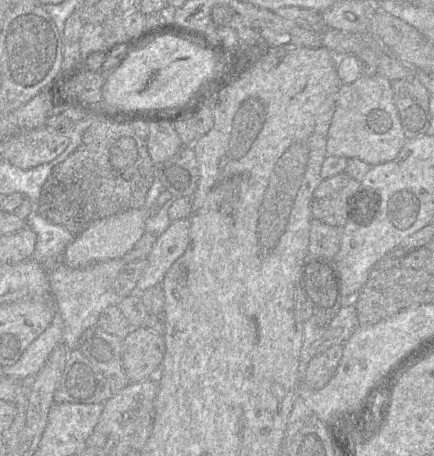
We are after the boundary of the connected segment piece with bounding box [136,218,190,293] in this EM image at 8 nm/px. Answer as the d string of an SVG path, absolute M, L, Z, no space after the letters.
M179 219L171 222L169 227L155 241L146 259L146 268L137 281L136 291L161 284L172 264L184 254L189 243L190 220Z

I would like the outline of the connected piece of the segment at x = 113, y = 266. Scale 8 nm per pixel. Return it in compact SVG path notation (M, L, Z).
M122 258L93 263L94 266L73 269L58 265L48 271L51 293L55 299L56 312L63 321L62 343L68 350L78 349L82 333L89 327L97 325L101 312L111 305L118 305L124 298L114 289L115 280L123 268L125 261Z

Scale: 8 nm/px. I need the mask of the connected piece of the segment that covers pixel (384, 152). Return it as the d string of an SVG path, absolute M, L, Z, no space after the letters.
M376 74L361 76L353 83L341 85L328 130L327 155L359 159L374 166L394 160L406 141L390 80Z

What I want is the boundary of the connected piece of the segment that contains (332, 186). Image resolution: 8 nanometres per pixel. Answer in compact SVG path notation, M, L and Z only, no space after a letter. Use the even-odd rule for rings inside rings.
M346 172L323 179L313 193L311 214L324 223L342 228L362 198L361 182Z

